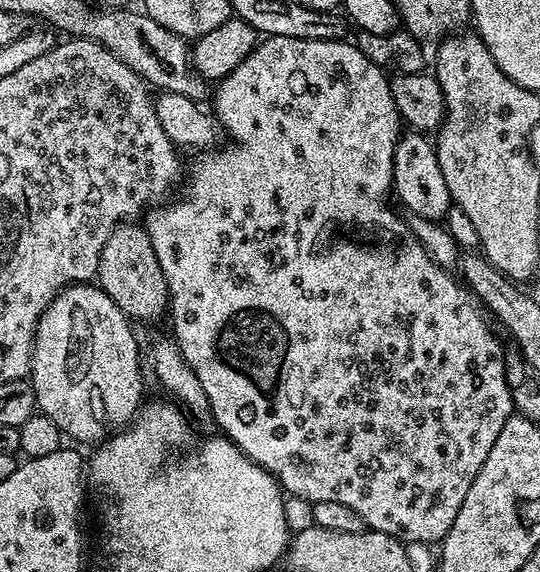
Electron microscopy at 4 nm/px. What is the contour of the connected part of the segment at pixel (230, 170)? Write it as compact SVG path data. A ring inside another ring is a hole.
M265 37L258 40L255 48L225 78L216 82L214 89L217 90L214 93L212 90L211 93L211 101L213 97L211 113L227 134L228 139L230 137L233 140L233 145L223 150L222 153L219 153L220 151L202 152L198 156L201 158L194 163L193 170L189 173L189 186L186 187L185 194L178 201L170 200L168 204L161 203L152 208L144 216L143 228L149 233L151 247L155 247L155 259L159 259L159 267L163 267L163 279L167 279L171 317L173 313L172 340L176 342L179 352L186 360L187 367L191 367L192 371L195 371L200 386L203 387L207 399L210 400L216 428L229 440L236 443L256 465L269 472L286 494L302 497L311 502L331 499L335 503L344 503L347 507L351 507L351 511L355 511L355 515L359 515L365 526L374 533L386 533L402 543L414 541L417 545L429 545L432 541L434 543L444 541L447 531L451 531L451 523L455 523L455 515L459 515L459 507L463 507L463 498L467 495L467 487L471 487L471 483L475 483L475 475L479 475L479 467L483 467L483 459L487 459L487 454L491 452L491 446L495 444L495 439L499 439L499 431L503 431L503 423L507 423L507 419L514 416L513 391L505 378L507 349L506 346L501 346L500 339L489 330L489 325L485 322L486 314L477 298L450 270L439 268L431 260L427 251L423 251L423 247L419 247L415 235L407 228L399 213L397 217L396 211L385 202L388 197L391 197L393 156L397 139L403 132L403 122L395 107L395 99L391 99L391 87L386 70L371 63L371 59L367 59L367 55L363 55L363 51L359 51L356 44L349 42L348 45L347 42L348 40L345 39L316 41L315 39L295 39L294 37Z

